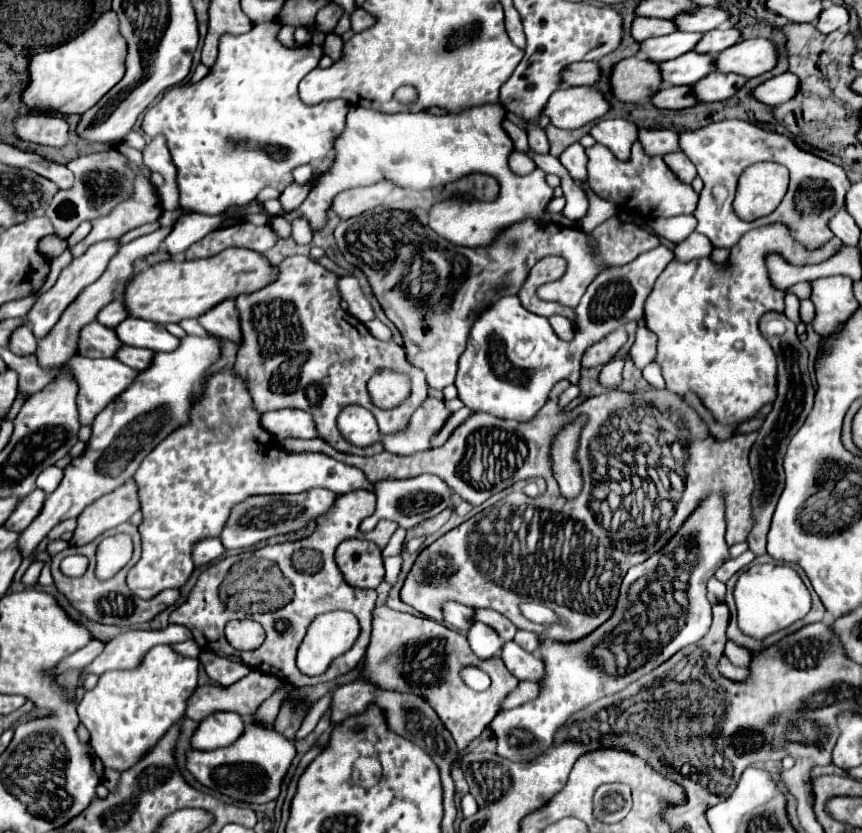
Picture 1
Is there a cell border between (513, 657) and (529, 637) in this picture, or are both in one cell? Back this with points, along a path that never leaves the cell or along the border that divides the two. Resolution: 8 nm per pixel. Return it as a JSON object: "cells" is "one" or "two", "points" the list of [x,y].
{"cells":"two","points":[[514,640],[516,641],[516,644],[518,644],[518,646],[521,646],[524,650],[538,654]]}

